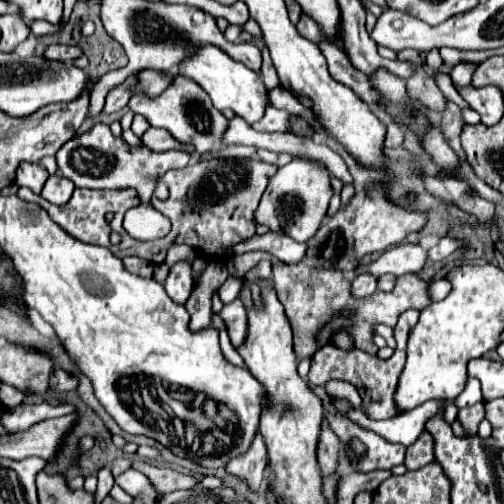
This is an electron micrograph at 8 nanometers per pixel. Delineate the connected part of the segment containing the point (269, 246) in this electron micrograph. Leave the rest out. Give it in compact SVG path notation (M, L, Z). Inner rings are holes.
M266 232L262 236L256 234L256 236L248 238L246 242L240 242L234 248L234 254L248 252L248 250L262 250L262 252L268 252L270 256L278 258L280 262L296 264L296 262L300 262L304 258L306 244L294 242L292 238L288 238L286 234L280 234L280 232Z

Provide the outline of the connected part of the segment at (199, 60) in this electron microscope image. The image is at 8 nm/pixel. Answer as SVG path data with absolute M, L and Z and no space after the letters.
M216 46L200 48L200 52L188 60L184 60L178 66L178 70L180 70L180 74L196 80L208 92L214 108L218 108L218 110L230 108L236 116L244 118L248 124L254 124L264 116L266 106L268 106L268 90L266 90L264 82L260 80L260 74L246 68L244 64L232 60L220 48L216 48Z

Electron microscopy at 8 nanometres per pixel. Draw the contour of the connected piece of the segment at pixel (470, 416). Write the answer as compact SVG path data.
M482 402L476 404L476 406L470 406L470 408L458 410L458 422L462 424L466 436L476 436L478 434L478 424L482 422L482 418L484 418Z

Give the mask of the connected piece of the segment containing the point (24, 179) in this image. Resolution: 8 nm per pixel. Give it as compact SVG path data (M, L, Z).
M20 162L18 170L16 170L16 184L18 186L26 186L32 192L40 194L44 182L48 178L48 172L44 170L42 164L30 164L30 162Z

